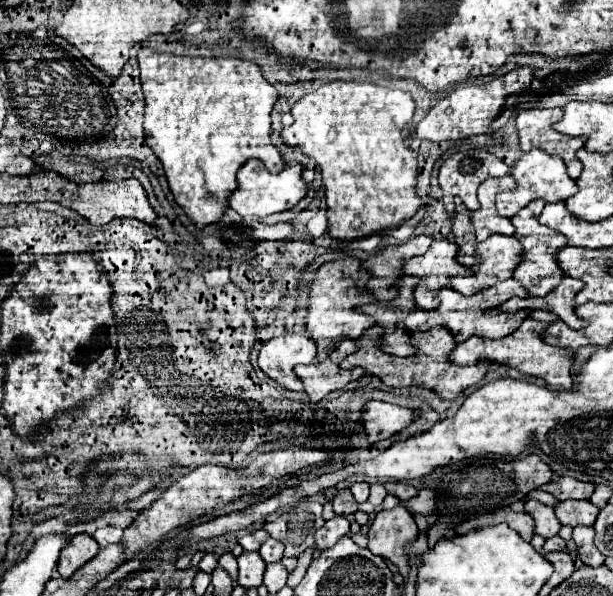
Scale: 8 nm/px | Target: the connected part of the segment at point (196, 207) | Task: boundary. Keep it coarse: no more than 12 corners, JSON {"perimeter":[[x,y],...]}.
{"perimeter":[[141,49],[145,141],[191,223],[271,145],[277,91],[233,57]]}

